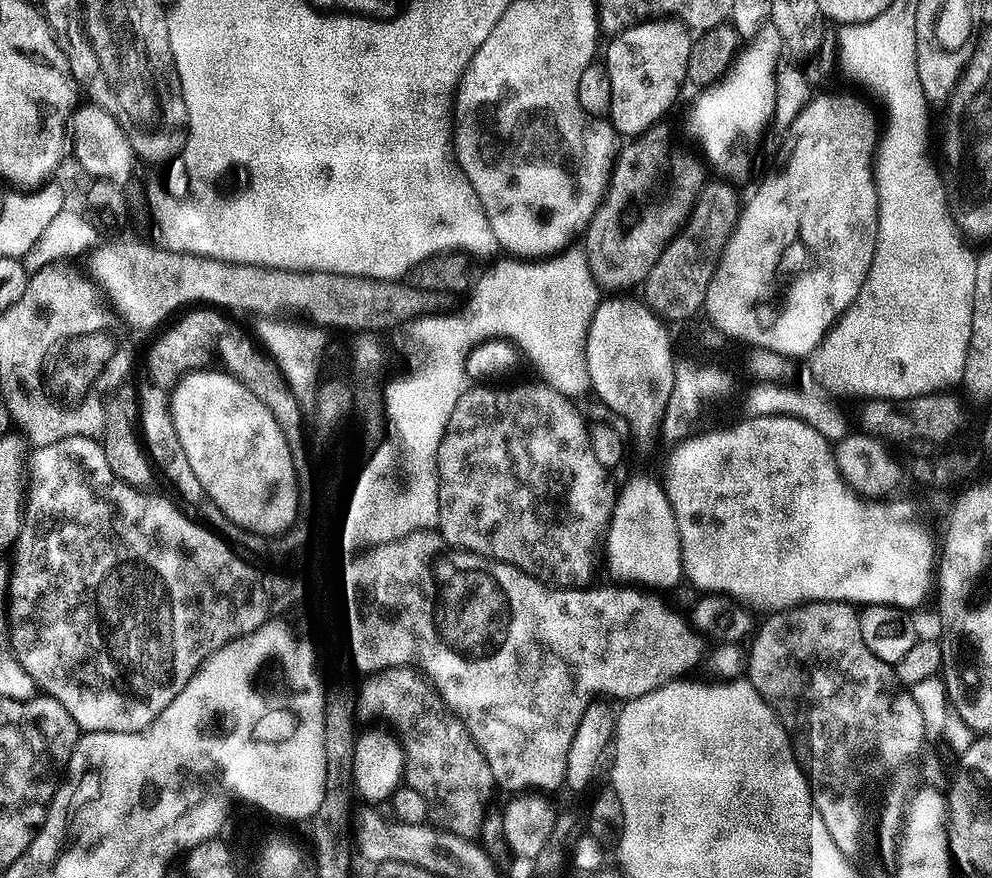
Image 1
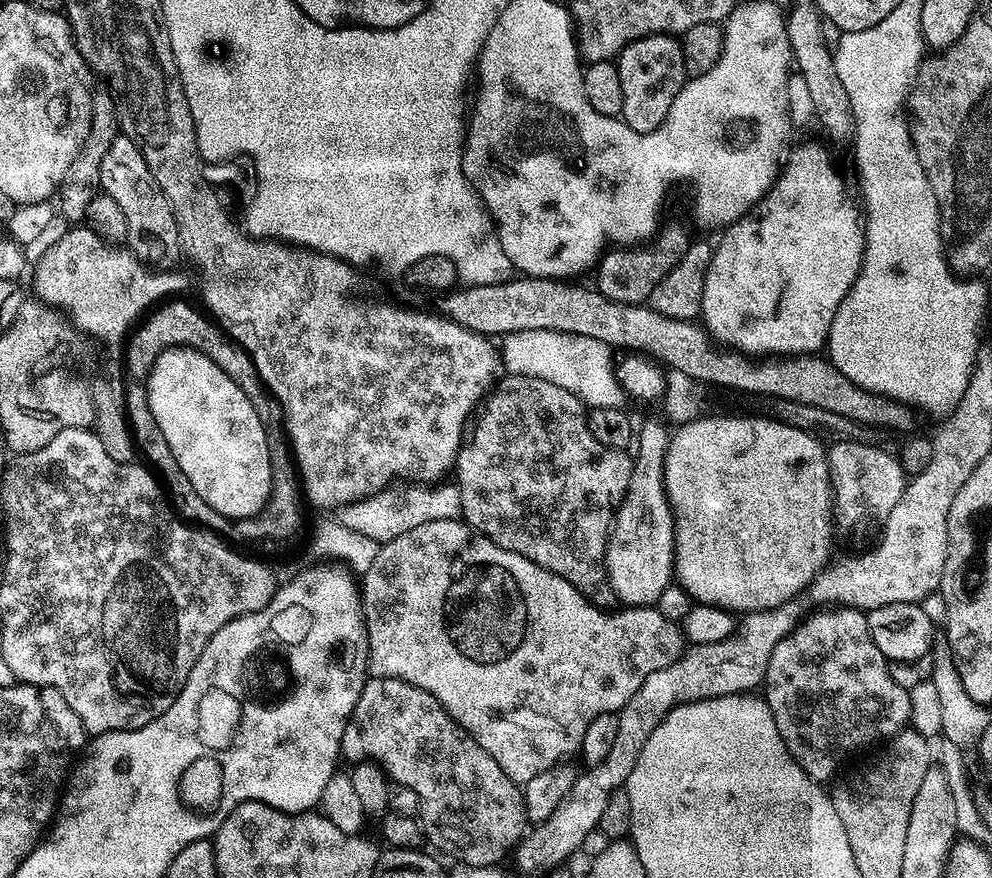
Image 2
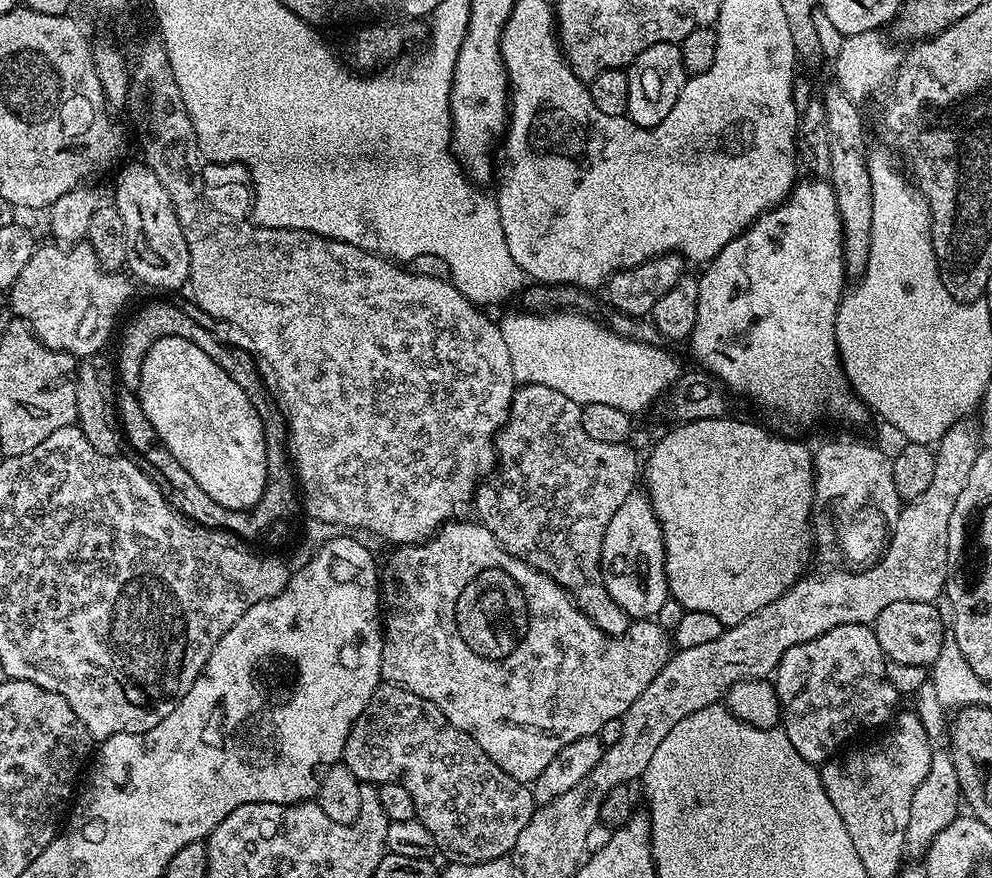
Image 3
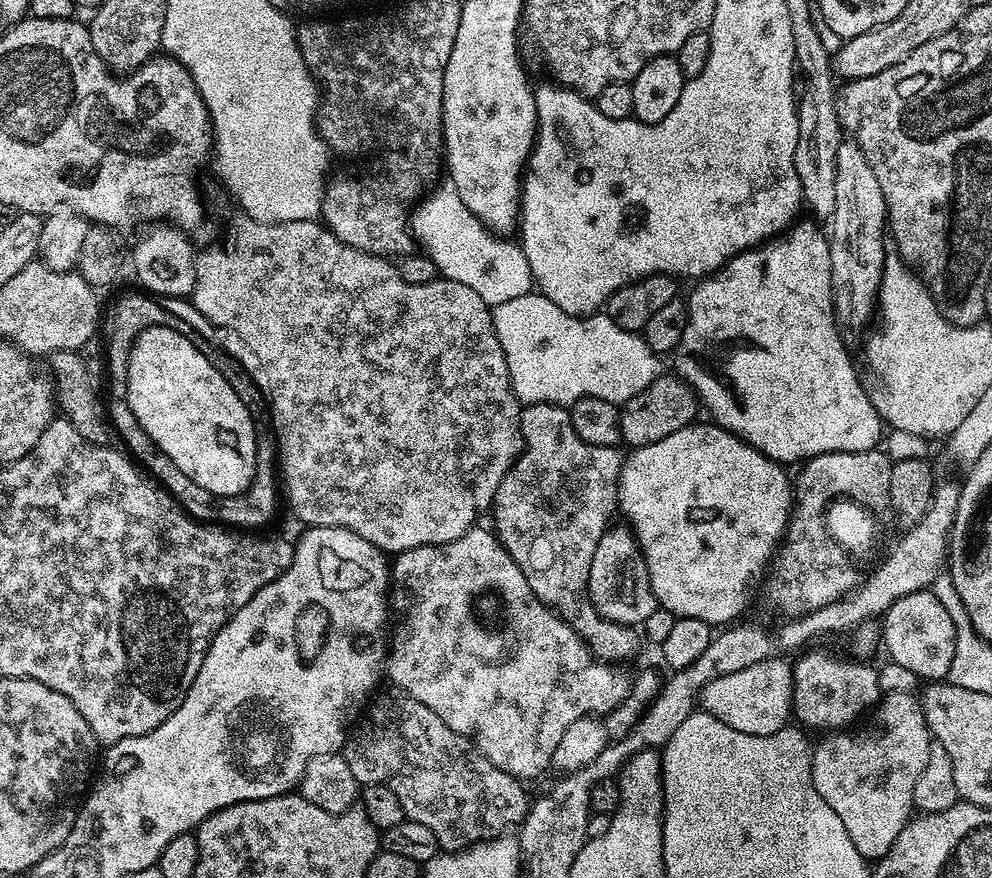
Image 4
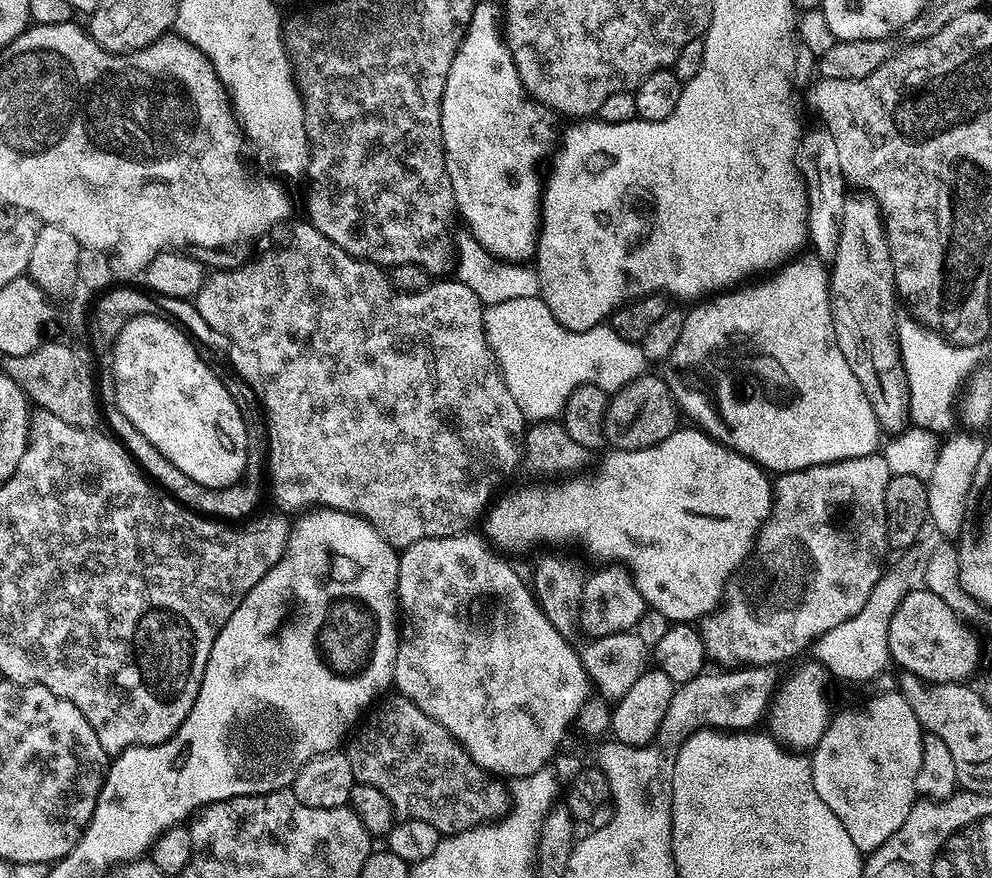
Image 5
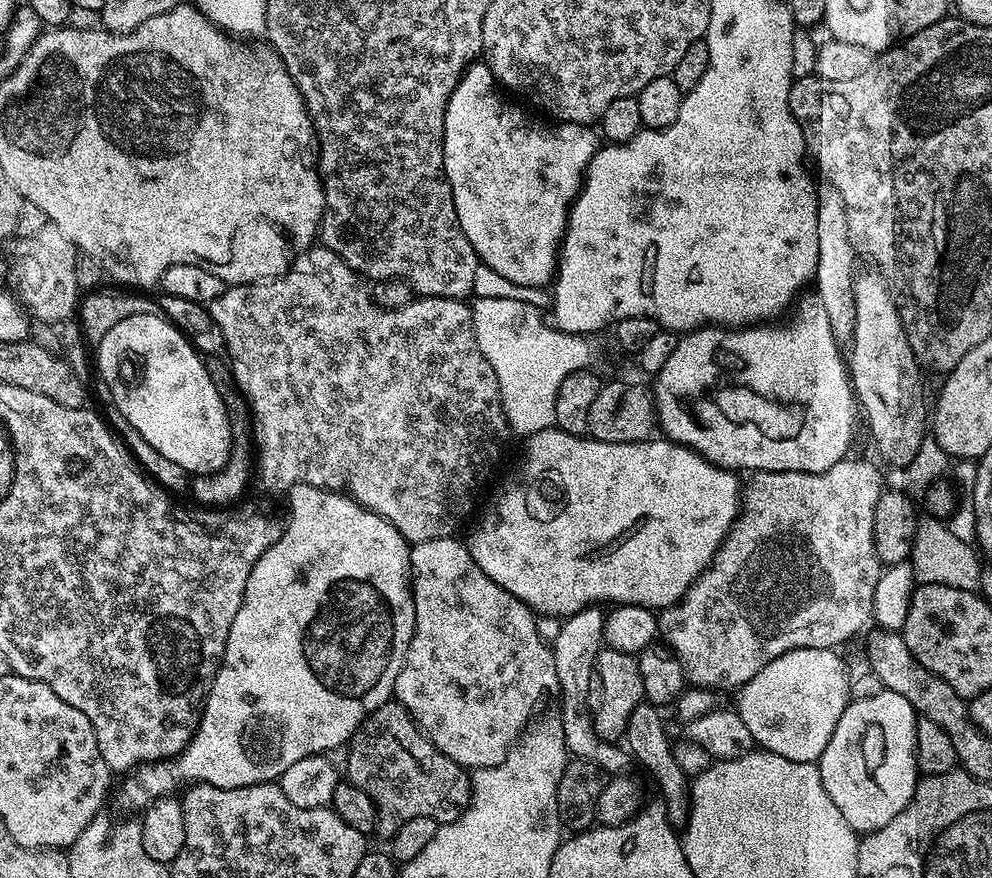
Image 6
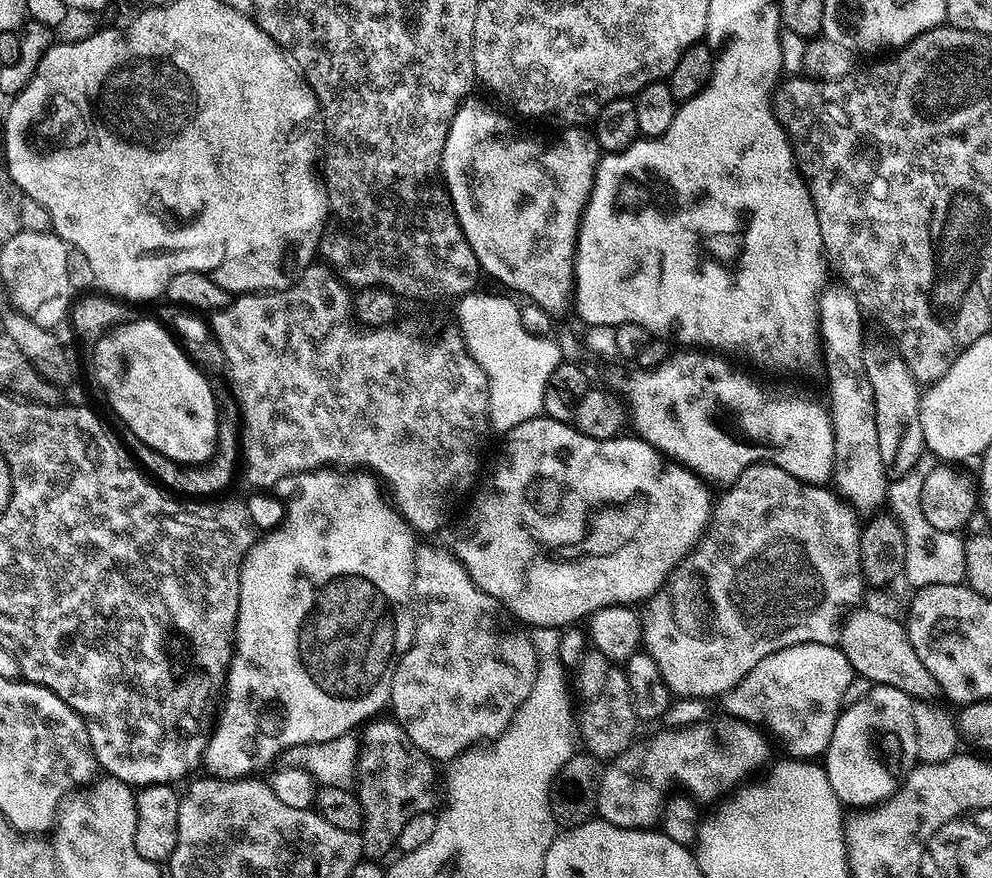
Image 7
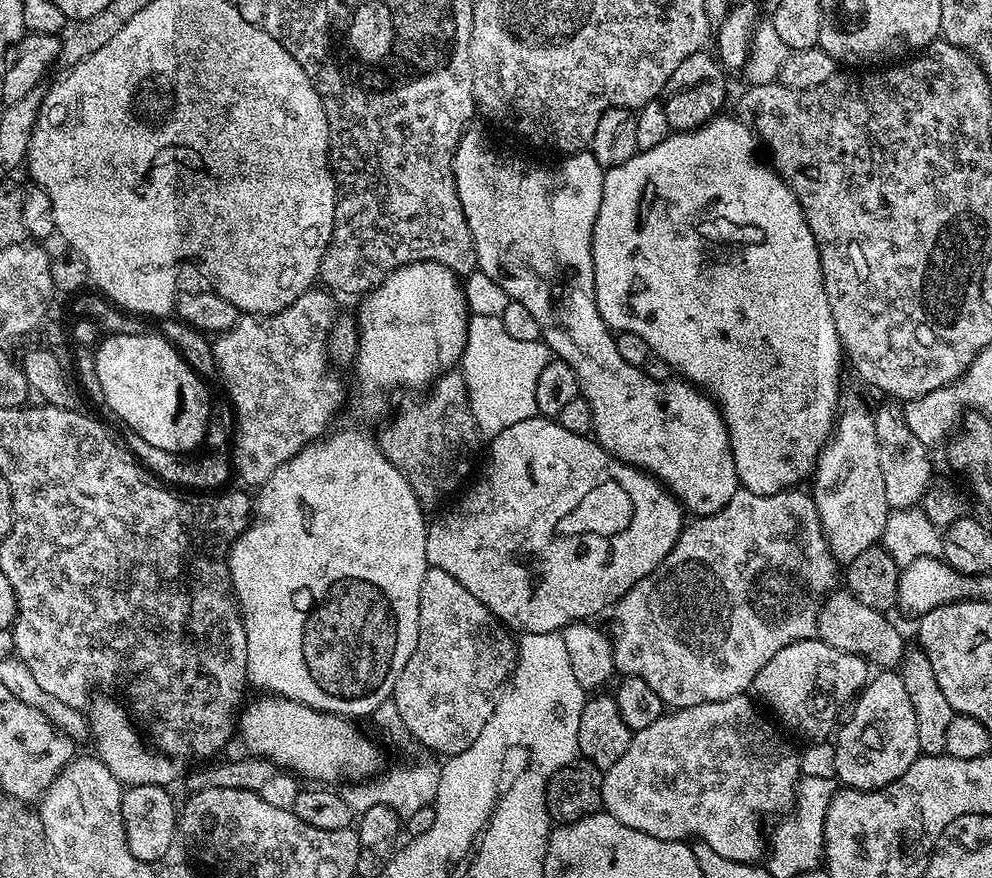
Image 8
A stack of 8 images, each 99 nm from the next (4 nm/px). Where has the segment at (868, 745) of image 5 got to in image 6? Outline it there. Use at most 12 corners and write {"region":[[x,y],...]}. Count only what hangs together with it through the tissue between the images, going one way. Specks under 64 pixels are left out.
{"region":[[902,694],[852,700],[818,767],[856,833],[886,826],[918,783]]}

